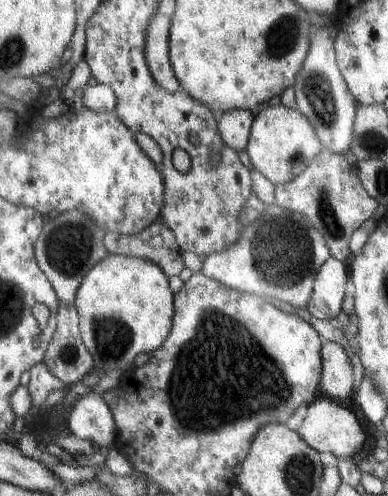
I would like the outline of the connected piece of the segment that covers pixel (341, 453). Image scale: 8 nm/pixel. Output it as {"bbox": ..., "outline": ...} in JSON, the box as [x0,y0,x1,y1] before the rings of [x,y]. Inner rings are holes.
{"bbox":[297,396,366,459],"outline":[[[319,396],[311,405],[306,406],[308,414],[304,417],[297,433],[302,440],[314,450],[329,452],[338,459],[352,457],[364,448],[366,434],[359,425],[358,419],[350,409],[344,407],[342,402],[330,400]]]}

